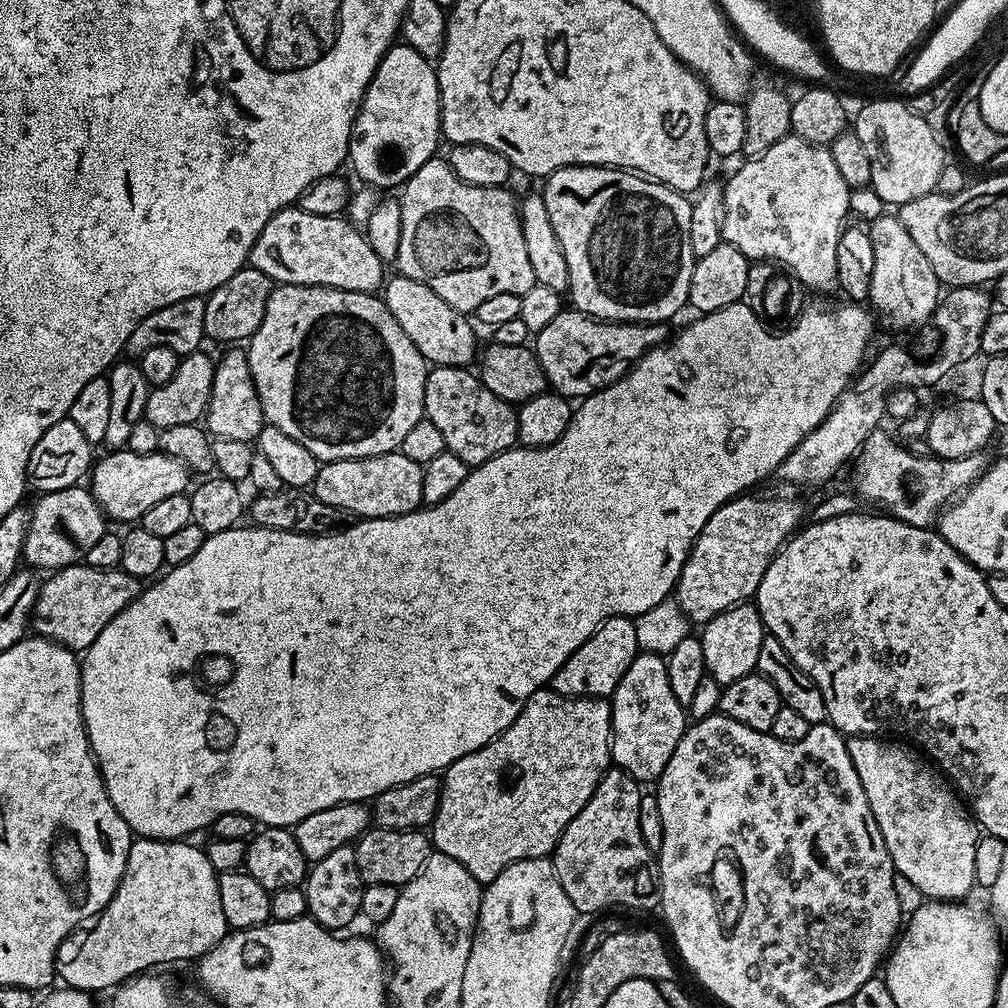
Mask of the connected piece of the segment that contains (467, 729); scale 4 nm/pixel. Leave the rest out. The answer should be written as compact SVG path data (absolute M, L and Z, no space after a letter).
M744 302L731 304L722 310L697 315L695 317L697 320L693 324L686 325L677 336L675 333L671 339L657 348L651 348L642 359L631 365L621 380L615 380L601 392L583 397L579 401L580 408L578 404L573 411L571 422L566 426L562 438L558 438L558 442L547 444L541 448L517 446L508 452L490 458L484 464L475 465L469 471L468 477L442 502L437 504L421 506L414 509L413 512L407 512L401 516L360 518L352 522L356 524L342 529L341 532L329 531L323 536L309 536L307 532L287 532L277 528L255 526L247 526L248 528L237 526L230 530L222 530L213 536L205 535L202 550L198 550L198 554L194 554L194 558L190 558L190 562L173 564L163 575L153 579L149 583L153 583L149 588L147 585L135 600L131 600L120 613L114 618L110 618L110 622L106 622L106 630L102 630L102 634L98 634L98 638L94 638L94 642L82 656L80 709L88 731L88 744L92 747L92 755L95 756L96 763L100 766L100 775L104 777L104 785L108 791L110 802L114 802L114 810L118 810L118 814L122 814L122 818L137 837L149 840L188 838L191 837L188 836L191 832L196 832L199 828L207 829L222 814L234 814L235 812L246 814L246 818L250 818L260 826L291 829L298 822L302 822L302 818L310 818L310 814L318 814L318 810L326 810L330 806L338 806L346 802L368 802L381 796L386 790L410 782L414 778L443 773L444 769L449 768L454 762L458 762L458 758L476 752L482 746L489 744L495 736L501 736L512 725L514 718L518 718L518 714L524 703L530 698L530 694L534 694L551 681L552 675L560 669L562 662L566 662L566 658L570 658L570 654L574 654L574 650L578 650L578 646L582 646L582 642L586 642L590 638L590 634L594 634L597 626L615 616L635 618L644 611L650 610L651 607L658 606L664 600L669 599L673 595L682 566L688 561L692 545L696 543L702 526L706 526L706 522L710 522L714 510L718 510L727 500L734 500L738 496L745 495L749 490L755 489L752 487L762 483L771 472L773 475L779 469L781 462L788 457L790 450L794 450L794 446L798 446L798 442L802 442L802 438L806 438L806 434L813 432L824 421L826 414L830 414L830 410L836 405L840 395L847 390L857 373L861 371L862 365L869 355L868 343L872 340L872 320L874 324L873 313L863 303L843 303L836 304L833 308L828 304L812 304L809 308L807 305L799 313L800 321L789 332L780 332L777 336L764 329L767 328L765 321L761 320L759 316L755 316Z

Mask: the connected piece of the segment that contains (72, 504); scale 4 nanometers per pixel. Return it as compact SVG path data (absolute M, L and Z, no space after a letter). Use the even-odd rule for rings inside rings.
M77 486L43 493L39 499L36 505L31 505L28 528L24 531L23 563L36 570L55 570L81 563L86 550L106 531L106 517L91 491Z

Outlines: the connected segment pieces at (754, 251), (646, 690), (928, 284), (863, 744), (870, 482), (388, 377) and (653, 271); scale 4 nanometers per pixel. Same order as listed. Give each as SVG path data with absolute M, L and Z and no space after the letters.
M789 134L761 156L743 162L724 184L721 241L742 250L749 262L770 260L791 273L801 285L804 283L816 292L835 293L838 238L850 216L850 189L842 182L831 151Z
M641 651L630 662L630 670L622 674L622 682L612 691L612 764L628 772L637 782L659 781L670 754L684 737L686 723L685 705L674 698L670 690L668 665L663 655Z
M883 214L871 221L868 233L874 242L874 274L870 278L868 300L879 323L881 320L896 332L904 332L915 324L927 325L942 299L942 285L930 262L926 262L922 250L914 246L914 238L906 234L899 215Z
M879 735L849 736L846 740L850 762L854 762L854 770L858 770L858 782L862 782L862 790L866 790L866 802L870 802L870 810L878 822L878 830L886 842L892 867L899 875L914 882L914 886L918 886L928 900L963 901L964 895L976 884L974 846L978 839L978 825L961 797L950 787L949 781L930 766L915 747L907 748L892 740L895 739L881 738Z
M884 430L870 434L851 465L852 484L856 487L852 488L861 501L869 500L893 520L901 520L919 528L932 528L939 521L941 512L953 500L959 500L988 469L990 463L983 451L962 458L941 460L939 456L931 454L919 456L918 453L903 448L908 446L900 444L895 444Z
M281 284L273 287L266 302L266 314L262 318L262 326L258 326L252 339L247 341L246 355L265 421L278 426L278 430L283 430L285 434L290 434L290 438L302 442L302 446L306 446L306 450L310 450L310 454L314 454L321 462L353 460L395 452L399 449L402 438L406 438L406 433L413 428L414 422L425 419L424 383L430 371L429 365L414 346L414 342L410 342L402 326L398 326L394 314L390 314L390 310L379 295L337 288L315 288L312 284Z
M571 164L551 172L543 181L542 195L546 202L546 214L550 218L550 226L562 246L562 254L566 258L566 266L570 270L570 282L567 295L572 296L571 307L577 312L591 316L593 320L609 322L668 322L671 316L680 312L680 307L688 304L690 290L690 274L694 257L690 250L690 214L692 200L683 192L675 192L672 188L650 180L647 176L639 175L623 168L599 168L596 164Z

